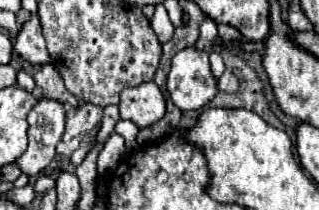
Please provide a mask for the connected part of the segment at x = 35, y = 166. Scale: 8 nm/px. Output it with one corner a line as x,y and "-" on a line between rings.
41,98
29,112
29,148
17,160
21,172
37,176
55,158
55,148
65,132
65,108
57,100

